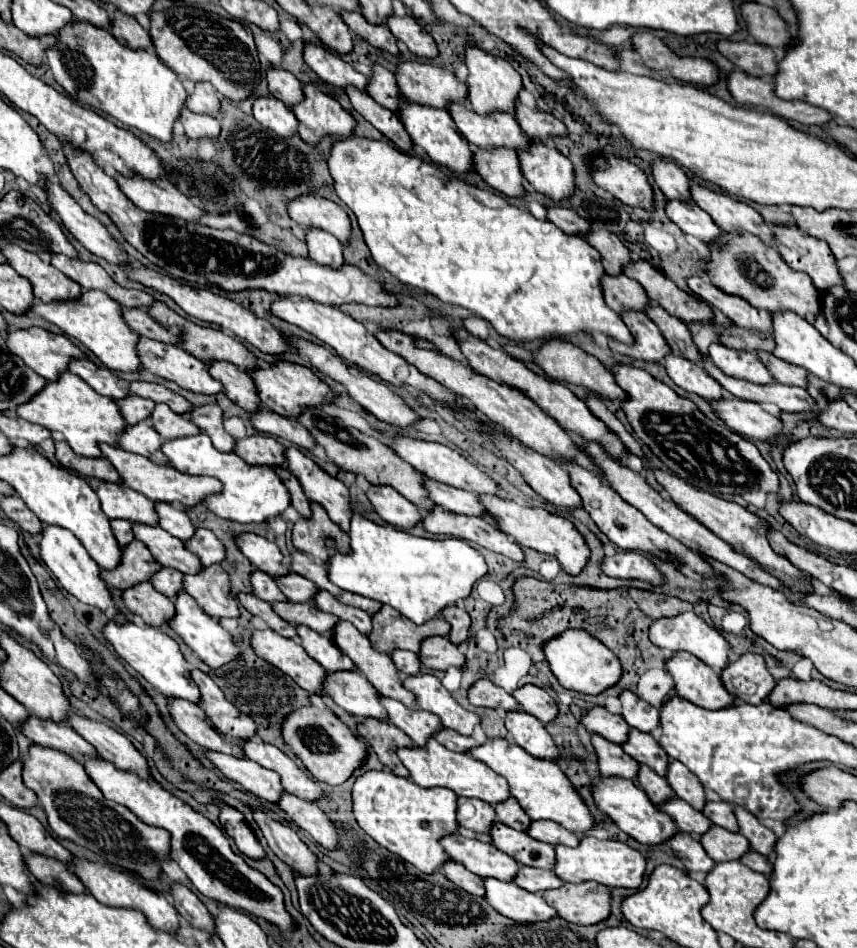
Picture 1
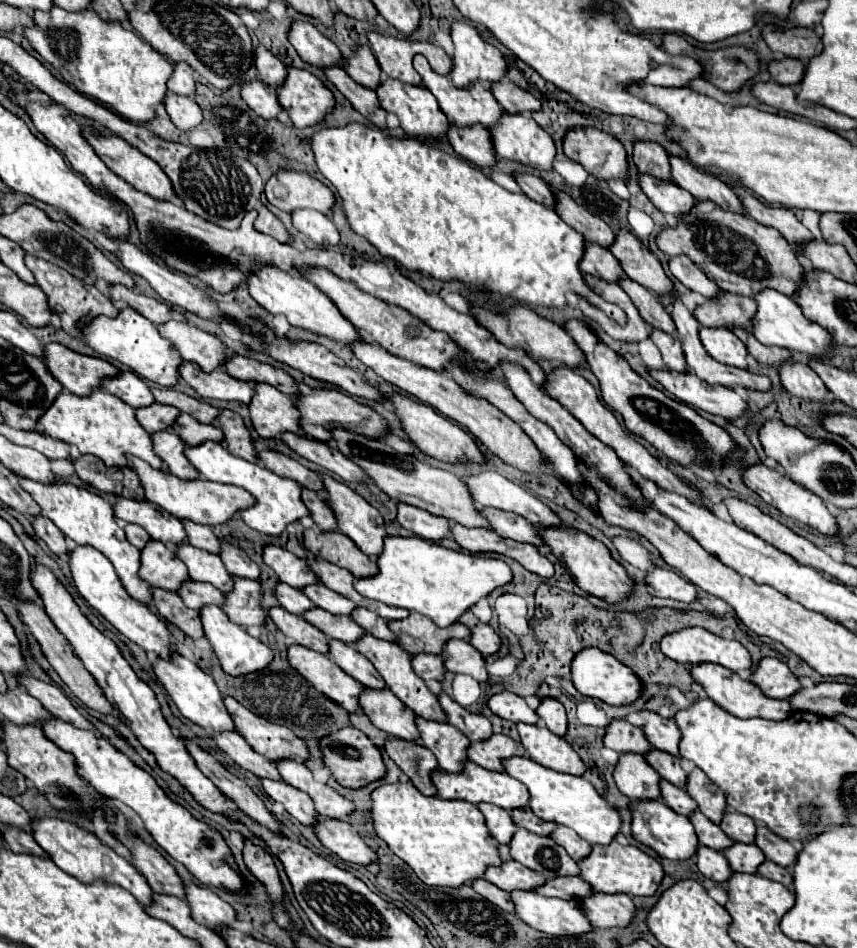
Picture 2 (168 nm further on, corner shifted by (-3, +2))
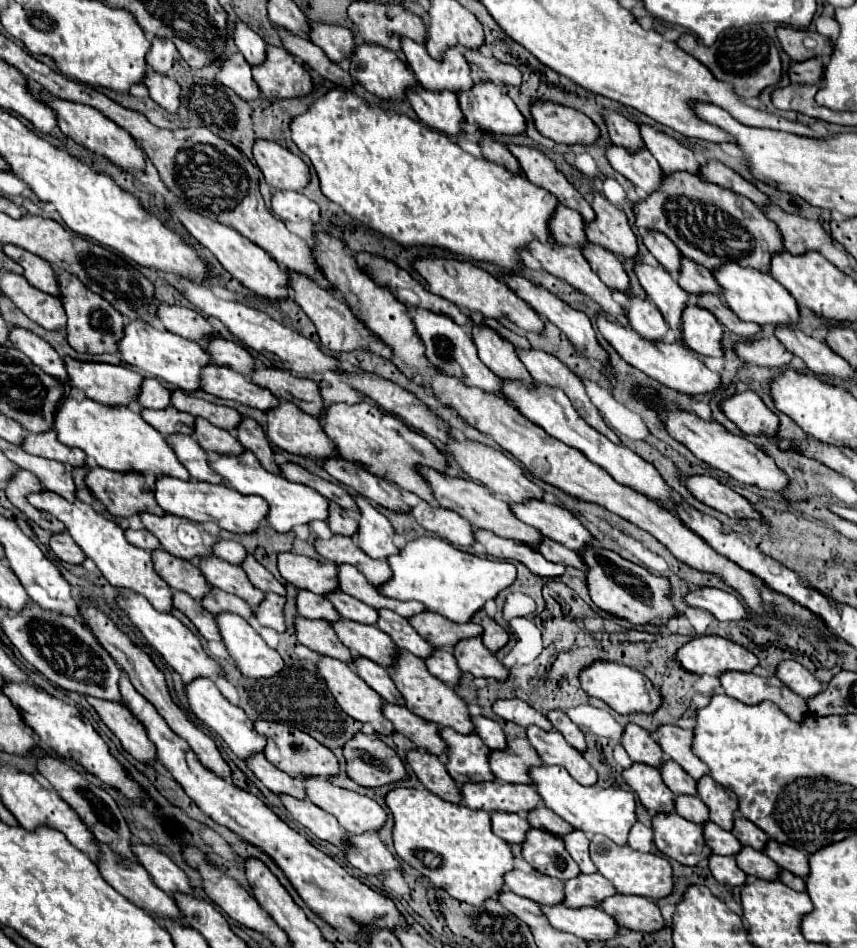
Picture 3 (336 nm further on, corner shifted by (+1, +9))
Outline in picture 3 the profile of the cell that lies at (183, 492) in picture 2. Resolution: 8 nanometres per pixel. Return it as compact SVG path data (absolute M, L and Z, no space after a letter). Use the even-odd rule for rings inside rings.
M158 477L156 485L154 485L154 495L156 495L158 505L166 513L172 513L172 515L196 521L196 523L214 521L214 523L218 523L220 529L228 529L234 533L254 531L268 511L268 503L262 497L242 495L242 493L230 489L228 485L214 485L214 483L206 483L206 481L194 481L194 479L182 481L176 477Z

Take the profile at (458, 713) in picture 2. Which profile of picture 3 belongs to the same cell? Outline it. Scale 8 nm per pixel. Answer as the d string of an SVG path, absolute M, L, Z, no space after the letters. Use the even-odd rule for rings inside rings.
M482 715L472 717L472 725L474 725L474 733L490 747L490 749L504 749L506 747L506 739L502 733L502 727Z

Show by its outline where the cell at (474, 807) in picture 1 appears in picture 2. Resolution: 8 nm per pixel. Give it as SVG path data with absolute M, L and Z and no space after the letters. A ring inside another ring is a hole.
M478 804L480 812L484 814L486 818L486 826L490 828L492 836L500 842L500 844L510 844L514 832L516 832L516 826L510 818L510 812L502 810L502 808L494 808L494 804Z

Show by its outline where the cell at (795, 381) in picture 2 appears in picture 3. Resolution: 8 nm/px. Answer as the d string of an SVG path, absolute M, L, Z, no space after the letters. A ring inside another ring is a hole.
M760 337L748 343L738 343L736 353L746 363L774 369L786 369L794 357L776 337Z

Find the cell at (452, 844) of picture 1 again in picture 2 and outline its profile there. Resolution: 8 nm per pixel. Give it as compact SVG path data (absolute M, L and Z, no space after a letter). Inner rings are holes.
M504 862L498 868L488 868L486 876L488 882L498 886L500 890L514 892L514 890L536 890L546 882L542 874L536 874L534 870L518 864L518 862Z

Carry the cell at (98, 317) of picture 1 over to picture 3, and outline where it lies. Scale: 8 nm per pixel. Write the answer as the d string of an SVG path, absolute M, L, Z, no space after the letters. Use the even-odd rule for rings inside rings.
M130 321L124 325L124 335L116 343L120 357L138 369L142 369L146 375L154 379L162 379L170 383L172 387L184 389L184 391L194 391L200 387L200 369L210 363L208 353L190 339L184 339L168 329L156 329L146 321Z

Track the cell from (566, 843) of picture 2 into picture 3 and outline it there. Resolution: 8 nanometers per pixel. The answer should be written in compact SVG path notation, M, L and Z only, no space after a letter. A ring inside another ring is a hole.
M570 831L566 833L566 837L562 837L566 851L572 855L572 859L580 865L582 873L596 873L594 863L590 861L590 853L588 853L588 837L582 831Z

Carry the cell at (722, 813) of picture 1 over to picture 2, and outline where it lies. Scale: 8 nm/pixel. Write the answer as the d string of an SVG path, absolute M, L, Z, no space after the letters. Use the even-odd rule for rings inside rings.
M726 812L720 828L734 842L754 844L756 824L754 824L754 820L750 820L750 816L742 816L742 814L736 814L736 812Z

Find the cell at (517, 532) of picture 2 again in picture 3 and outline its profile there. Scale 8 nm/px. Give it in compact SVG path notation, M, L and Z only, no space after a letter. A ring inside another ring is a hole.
M542 537L540 543L534 543L532 547L538 549L538 553L542 553L548 561L562 563L562 565L572 565L576 569L586 571L586 565L582 563L582 559L580 559L578 553L566 549L564 545L558 545L558 541L550 541L550 537Z

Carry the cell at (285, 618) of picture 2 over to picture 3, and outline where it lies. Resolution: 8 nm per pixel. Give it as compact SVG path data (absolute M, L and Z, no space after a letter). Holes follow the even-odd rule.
M294 617L294 629L296 629L296 639L302 645L306 645L308 649L312 649L312 651L316 651L320 655L328 655L328 657L346 661L346 663L352 661L354 655L336 637L330 623L310 621L310 619L304 619L304 617Z

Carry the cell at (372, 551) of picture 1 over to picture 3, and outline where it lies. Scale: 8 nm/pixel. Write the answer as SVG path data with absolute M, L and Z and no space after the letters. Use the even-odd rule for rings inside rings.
M432 535L408 541L398 555L388 557L388 565L392 577L384 585L378 585L378 593L398 601L420 601L428 611L440 613L454 623L470 621L488 599L494 599L516 579L516 567L510 561L482 559Z

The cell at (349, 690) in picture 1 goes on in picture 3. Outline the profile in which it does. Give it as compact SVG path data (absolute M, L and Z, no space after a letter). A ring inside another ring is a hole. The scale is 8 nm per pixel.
M384 703L382 713L384 713L384 717L388 717L388 721L394 725L394 729L398 733L402 733L404 737L408 737L414 745L418 745L434 755L442 755L446 751L442 737L438 737L438 725L414 715L404 705Z

